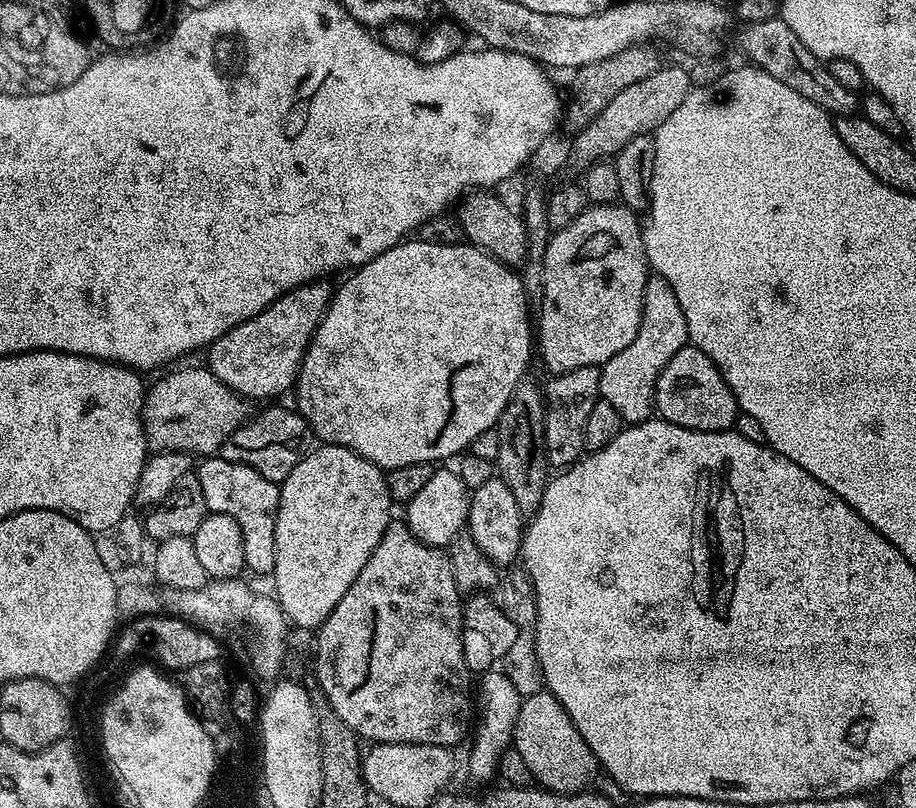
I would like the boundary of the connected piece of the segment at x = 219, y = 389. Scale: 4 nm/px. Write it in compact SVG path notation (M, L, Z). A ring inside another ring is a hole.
M207 367L180 368L164 376L144 394L144 439L156 452L186 452L207 458L219 453L234 430L249 419L244 397L232 392Z

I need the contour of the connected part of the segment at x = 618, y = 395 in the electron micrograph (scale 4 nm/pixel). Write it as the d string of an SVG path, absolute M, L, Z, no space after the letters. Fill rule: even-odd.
M649 275L644 291L644 309L638 326L638 334L634 334L634 342L626 346L626 350L618 350L614 358L610 358L600 368L600 394L614 410L624 419L625 425L641 424L653 415L656 403L656 383L670 358L678 350L689 343L686 330L686 318L682 314L682 306L678 306L678 298L674 298L674 290L660 276Z

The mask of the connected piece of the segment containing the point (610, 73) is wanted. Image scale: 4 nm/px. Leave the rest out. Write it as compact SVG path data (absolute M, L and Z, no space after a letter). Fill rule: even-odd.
M643 44L628 47L626 50L614 54L612 58L575 69L571 75L573 76L572 102L570 108L565 109L562 120L563 127L566 126L570 134L582 131L606 108L611 98L621 93L622 90L626 90L628 86L632 86L634 82L640 82L642 78L646 78L650 73L656 71L660 61L658 61L658 54L652 46Z

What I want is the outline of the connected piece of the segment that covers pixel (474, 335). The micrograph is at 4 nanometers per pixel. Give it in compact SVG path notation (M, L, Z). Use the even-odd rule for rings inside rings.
M405 239L390 250L378 254L378 258L360 265L341 288L337 287L333 291L328 308L305 350L300 374L294 385L295 407L321 441L354 450L382 470L410 466L414 462L432 464L443 456L456 458L471 449L478 434L486 434L486 430L497 427L499 416L506 410L515 388L525 379L527 372L524 371L532 360L532 352L534 356L534 320L528 317L530 307L521 277L511 267L468 242L435 244L432 240L416 239Z

